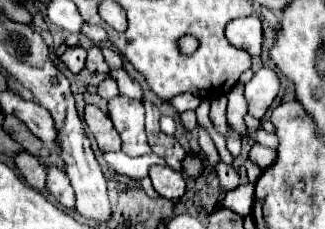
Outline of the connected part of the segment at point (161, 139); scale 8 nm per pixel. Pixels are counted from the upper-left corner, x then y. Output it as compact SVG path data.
M145 100L143 104L145 107L145 129L149 144L151 144L151 150L157 156L165 158L165 162L173 170L181 170L181 160L185 156L185 150L181 148L181 144L173 136L161 132L159 126L161 113L159 109L149 100Z

